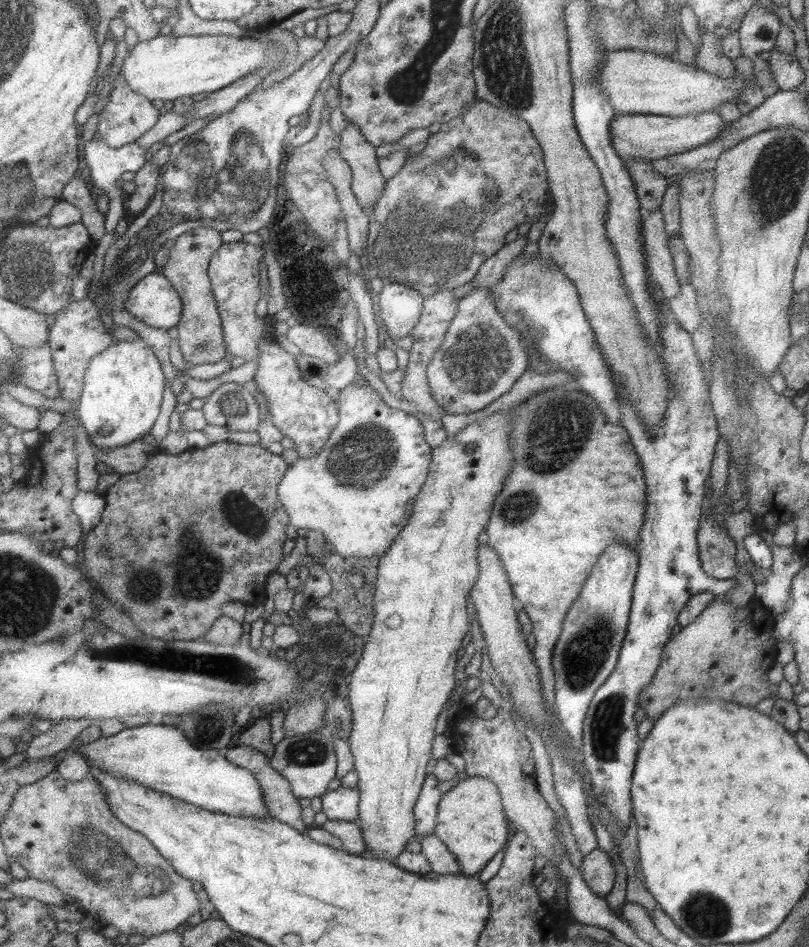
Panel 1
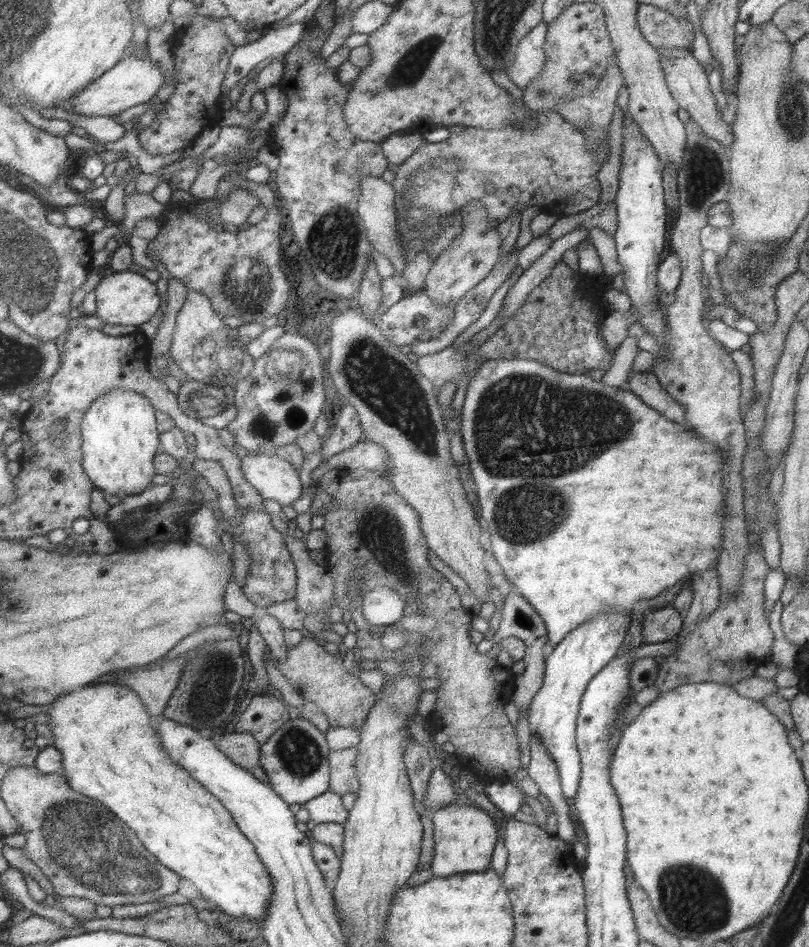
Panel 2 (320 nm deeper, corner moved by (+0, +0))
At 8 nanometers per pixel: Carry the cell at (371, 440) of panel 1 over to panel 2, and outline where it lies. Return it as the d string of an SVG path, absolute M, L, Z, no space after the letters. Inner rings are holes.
M258 453L255 455L244 455L240 458L240 469L243 478L251 485L261 497L277 502L280 506L290 506L296 499L300 498L300 483L298 471L290 462L279 458L271 453Z

